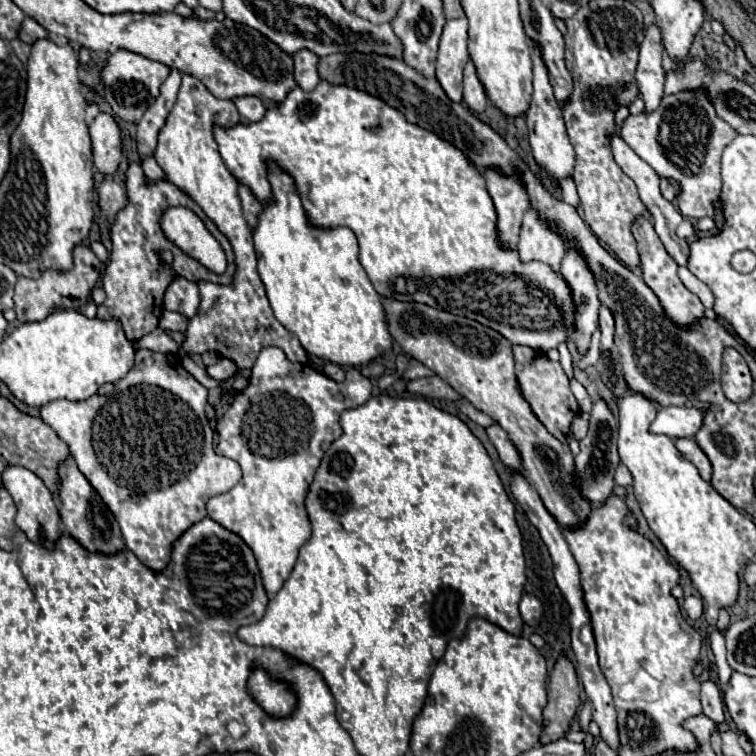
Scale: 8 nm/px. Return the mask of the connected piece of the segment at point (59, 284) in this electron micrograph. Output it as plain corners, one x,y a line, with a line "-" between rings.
85,244
75,246
73,250
73,268
69,270
43,270
39,278
25,278
19,276
17,284
15,284
15,312
19,322
39,322
43,320
47,314
51,314
55,308
75,308
79,310
81,306
85,306
91,298
91,290
95,288
97,280
101,278
101,270
103,264
99,262
99,258
93,254
91,248
87,248

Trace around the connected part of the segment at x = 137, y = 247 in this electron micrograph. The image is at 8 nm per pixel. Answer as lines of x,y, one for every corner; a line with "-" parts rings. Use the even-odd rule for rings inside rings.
129,162
127,172
125,172
125,186
127,186
129,202
123,210
117,212
115,222
111,224
113,250
109,254
109,260
105,264
105,274
103,274
103,290
107,292
107,298
99,306
97,316
99,318
119,318
123,324
125,336
129,340
139,340
141,336
145,336
157,328
159,318
163,314
165,290
177,276
187,278
191,282
205,280
205,282
227,286
233,282
235,256
233,256
233,248
231,248
231,242
227,240
227,236
217,228
217,224
213,224
213,220
209,220
209,216
205,216
205,212
197,206
197,202
193,202
185,192
181,192
181,188
177,188
175,184
169,184
169,180
165,180
165,178
149,182
143,172
141,162
-
177,204
193,210
201,220
205,220
205,226
209,228
209,232
219,240
219,244
223,246
223,250
227,254
225,274
217,276
195,262
189,264
187,256
161,234
161,228
157,224
161,212
167,206
177,206
-
161,250
169,250
173,254
173,260
165,262
161,258

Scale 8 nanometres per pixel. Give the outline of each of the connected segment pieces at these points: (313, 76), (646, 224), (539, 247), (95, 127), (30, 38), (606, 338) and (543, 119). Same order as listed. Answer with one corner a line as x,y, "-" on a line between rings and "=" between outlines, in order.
303,48
293,58
295,58
295,82
303,90
313,90
317,86
317,82
321,80
319,72
317,72
319,56
315,52
309,52
307,48
=
647,214
639,216
637,220
633,220
631,224
631,232
637,240
637,252
641,258
641,274
643,274
643,282
655,292
655,296
661,302
661,308
665,312
665,316
669,316
669,320
673,320
673,324
681,326
681,328
697,328
697,324
705,318
705,308
701,304
701,300
689,292
685,288
685,284
679,280
677,276
677,262
665,252
665,246
661,244
661,238
657,236
653,222
=
529,206
523,216
517,248
523,262
541,260
547,262
553,270
559,270
561,258
565,254
565,236
557,232
555,224
541,220
537,208
=
97,114
89,124
93,144
93,164
101,174
111,175
121,160
121,136
119,126
109,114
=
25,18
21,28
19,28
19,40
27,42
27,44
33,44
37,38
45,38
47,36
47,30
43,26
39,26
33,18
=
601,306
599,310
599,324
601,324
601,350
611,350
613,348
613,334
615,334
615,320
613,312
609,308
=
537,44
531,46
531,56
533,56
533,96
531,96
531,104
527,110
529,144
531,144
535,160
545,168
545,172
553,176
555,180
561,180
573,172
575,152
565,132
563,110
553,96
553,86
549,84
549,70
545,68
545,60
541,60
541,48
537,48

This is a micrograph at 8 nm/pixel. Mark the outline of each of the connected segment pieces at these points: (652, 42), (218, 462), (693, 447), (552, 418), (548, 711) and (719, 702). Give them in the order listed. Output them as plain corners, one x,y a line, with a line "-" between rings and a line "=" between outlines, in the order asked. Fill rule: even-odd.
647,26
645,40
639,46
639,64
637,64
637,84
641,98
645,102
645,114
655,112
661,104
665,70
661,68
661,32
657,26
=
141,348
135,354
133,368
123,380
115,382
115,390
109,396
91,396
83,402
53,400
41,406
41,420
49,424
63,442
67,442
79,470
115,514
125,546
155,572
167,566
173,540
179,538
191,524
207,516
207,500
227,492
241,480
241,468
237,462
215,456
215,434
205,416
205,406
207,388
181,368
179,356
-
113,436
117,442
111,440
=
677,438
677,440
675,440
675,446
677,446
677,450
679,450
689,462
693,462
693,464
697,466
697,470
699,470
699,474
701,474
703,480
711,480
713,466
711,466
707,454
699,448
699,444
697,444
693,438
=
511,346
511,350
515,358
517,384
523,398
529,402
533,414
547,428
547,432
551,432
559,442
567,442
571,434
571,420
577,416
579,404
569,388
569,378
565,376
561,364
549,360
541,350
529,346
=
561,656
549,676
547,704
543,708
543,732
539,742
549,744
563,738
579,706
579,682
573,664
=
701,682
701,706
703,714
715,720
715,724
723,724
723,698
715,682

